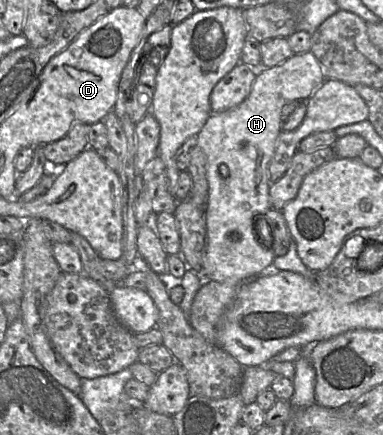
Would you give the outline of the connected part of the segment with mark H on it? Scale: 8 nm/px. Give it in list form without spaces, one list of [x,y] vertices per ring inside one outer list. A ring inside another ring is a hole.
[[[311,51],[300,54],[293,54],[289,59],[287,59],[283,63],[272,68],[266,69],[261,74],[257,75],[248,97],[239,106],[233,109],[230,109],[222,113],[213,113],[207,120],[202,130],[196,136],[195,138],[196,145],[198,145],[203,150],[207,157],[207,173],[209,184],[208,199],[205,206],[206,252],[204,255],[204,265],[202,266],[201,274],[201,276],[205,280],[213,280],[225,283],[242,283],[262,273],[268,273],[272,269],[273,260],[276,256],[274,255],[271,249],[267,248],[260,242],[258,229],[264,224],[261,224],[259,226],[258,221],[261,220],[261,218],[263,218],[263,215],[266,212],[273,208],[270,197],[270,186],[272,183],[270,181],[269,175],[269,165],[274,156],[279,135],[282,132],[282,109],[287,103],[296,100],[307,101],[314,94],[314,92],[324,83],[325,80],[326,78],[323,74],[322,67],[317,58],[315,57],[315,55]]]

